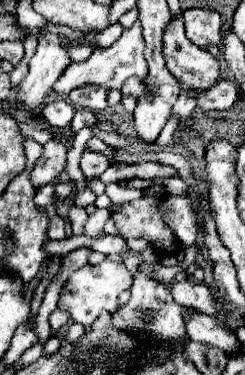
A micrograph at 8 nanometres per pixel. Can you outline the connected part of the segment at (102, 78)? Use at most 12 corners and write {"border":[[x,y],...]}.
{"border":[[140,21],[108,49],[70,63],[54,93],[86,83],[120,89],[146,79]]}

